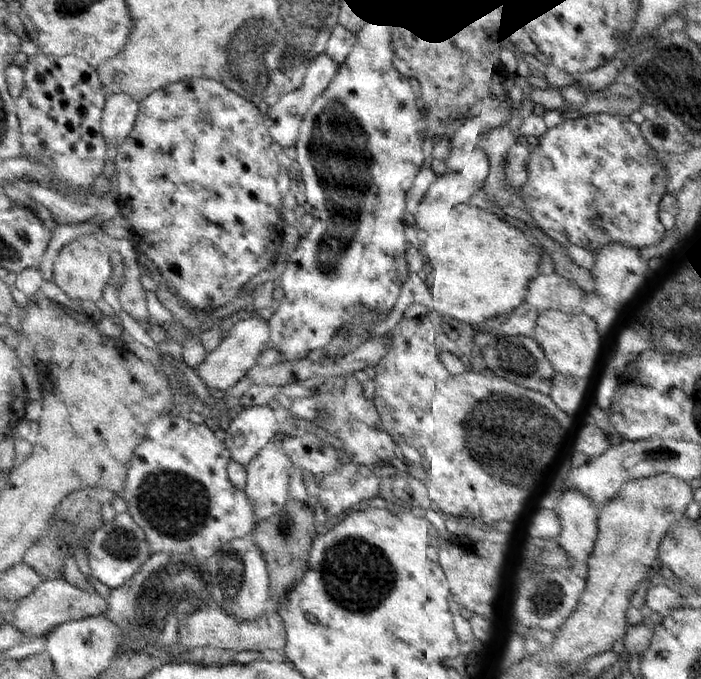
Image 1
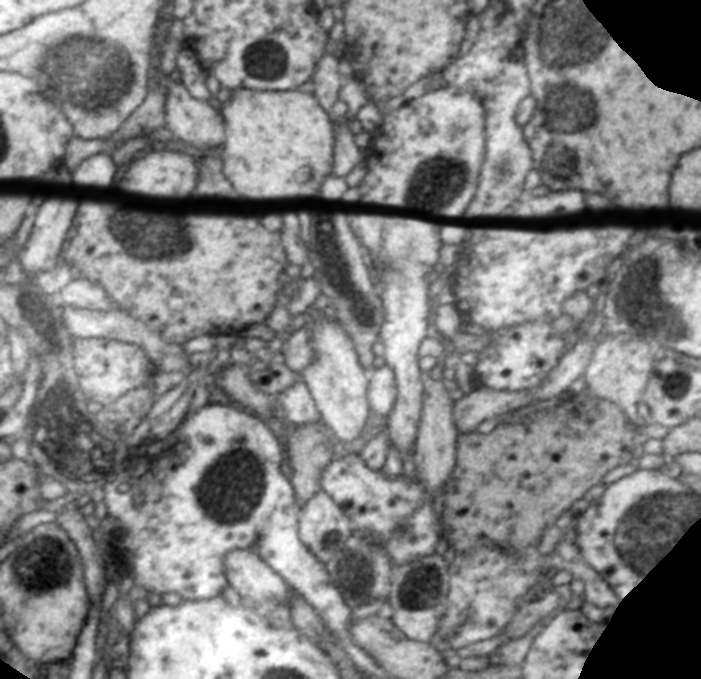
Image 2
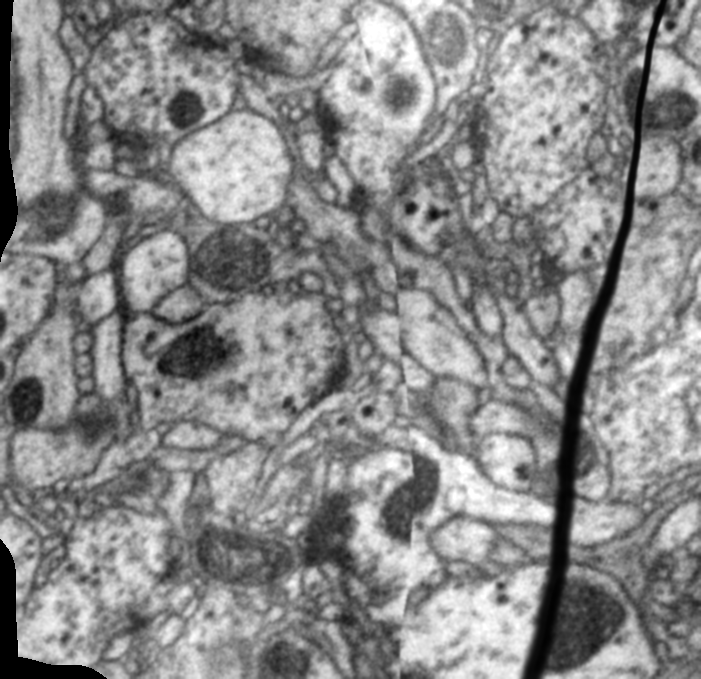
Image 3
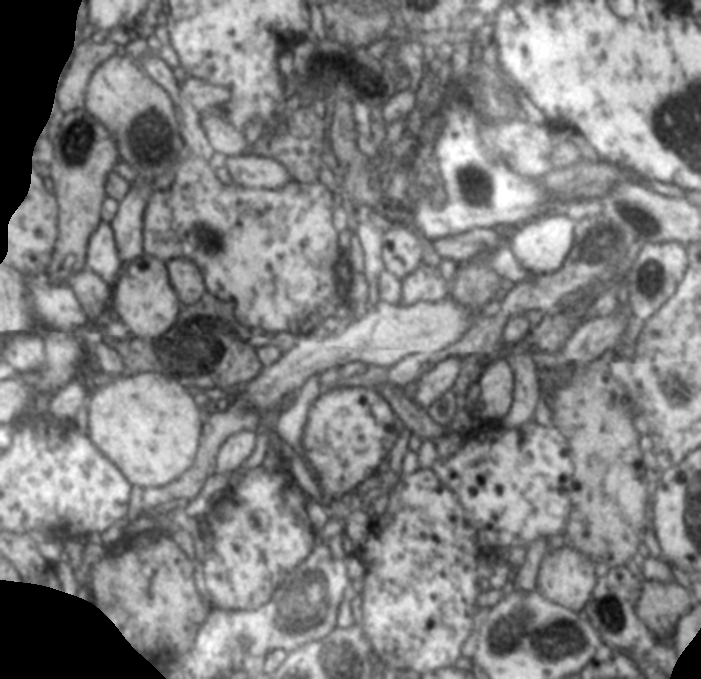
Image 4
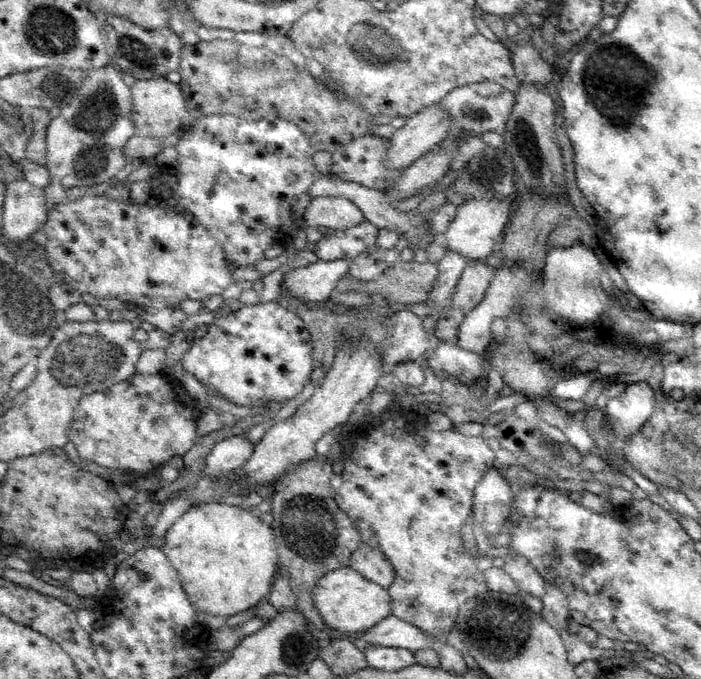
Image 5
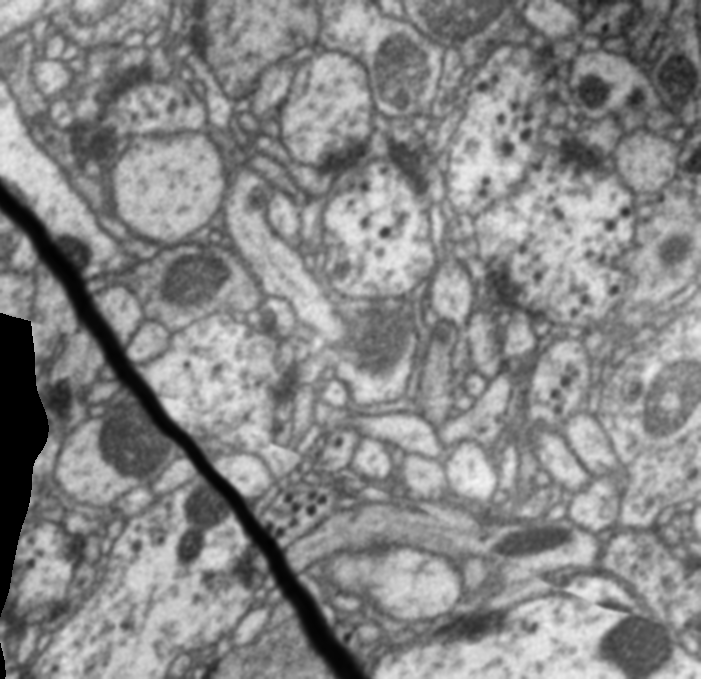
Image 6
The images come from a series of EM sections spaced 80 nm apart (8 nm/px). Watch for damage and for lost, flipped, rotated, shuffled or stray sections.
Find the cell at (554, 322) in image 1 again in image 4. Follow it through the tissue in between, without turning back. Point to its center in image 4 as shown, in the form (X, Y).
(148, 304)

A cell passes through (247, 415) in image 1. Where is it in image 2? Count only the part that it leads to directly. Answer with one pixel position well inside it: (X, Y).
(381, 394)

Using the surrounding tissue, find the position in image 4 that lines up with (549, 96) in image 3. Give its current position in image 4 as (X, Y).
(425, 593)

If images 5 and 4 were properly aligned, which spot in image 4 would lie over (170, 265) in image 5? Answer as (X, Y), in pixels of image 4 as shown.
(413, 539)

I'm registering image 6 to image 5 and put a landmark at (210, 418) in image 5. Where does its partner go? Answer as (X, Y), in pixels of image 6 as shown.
(321, 190)

